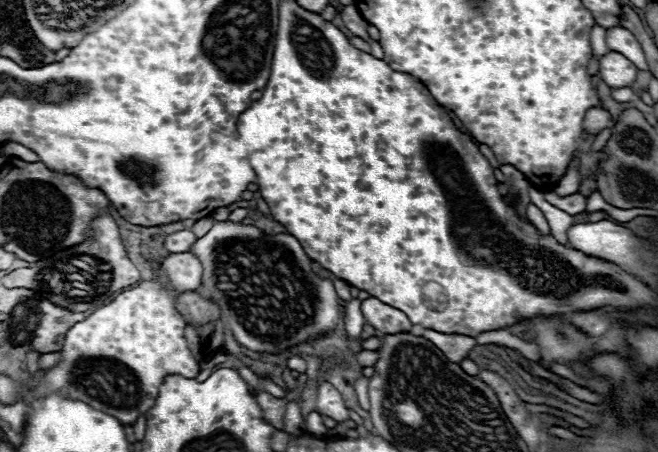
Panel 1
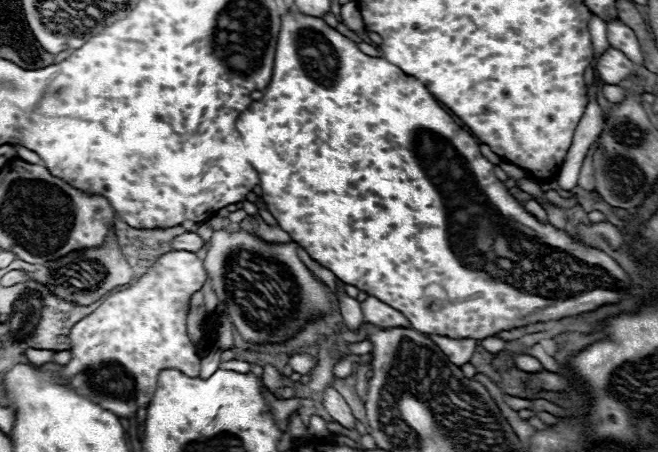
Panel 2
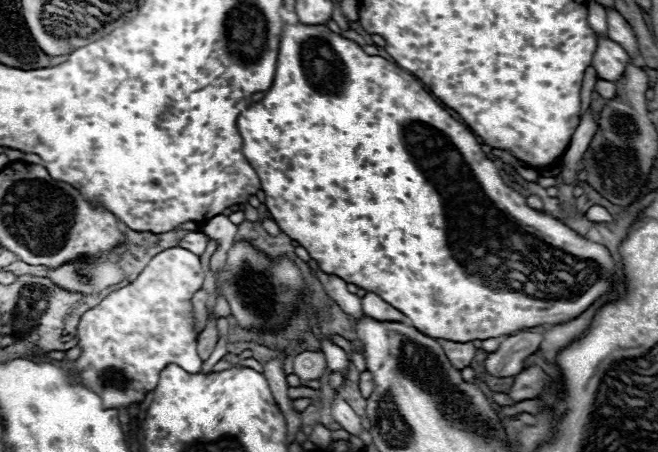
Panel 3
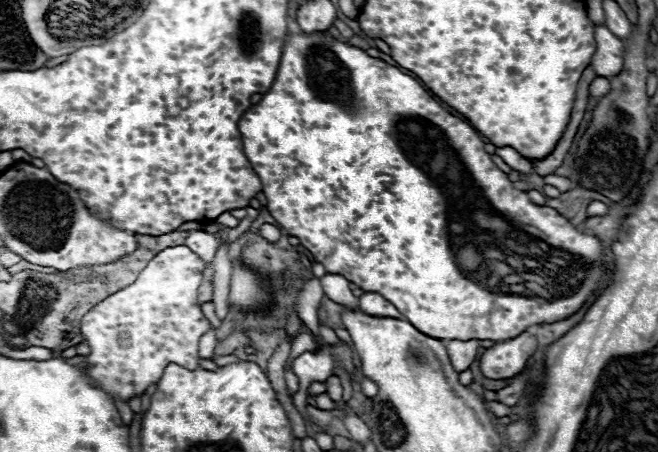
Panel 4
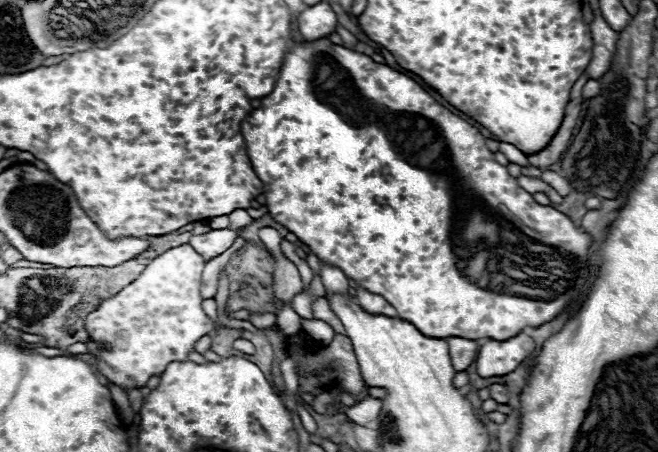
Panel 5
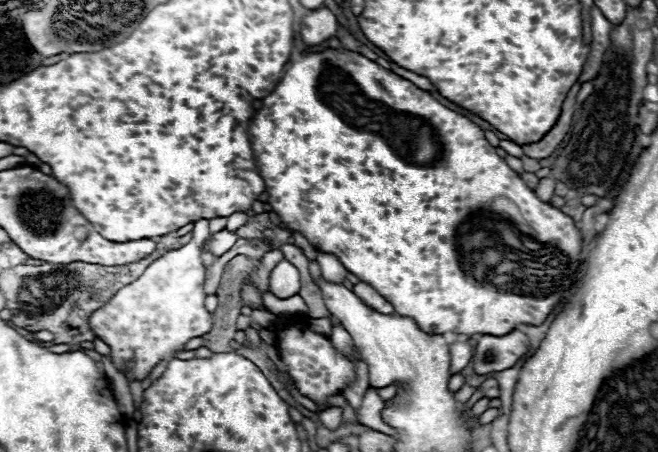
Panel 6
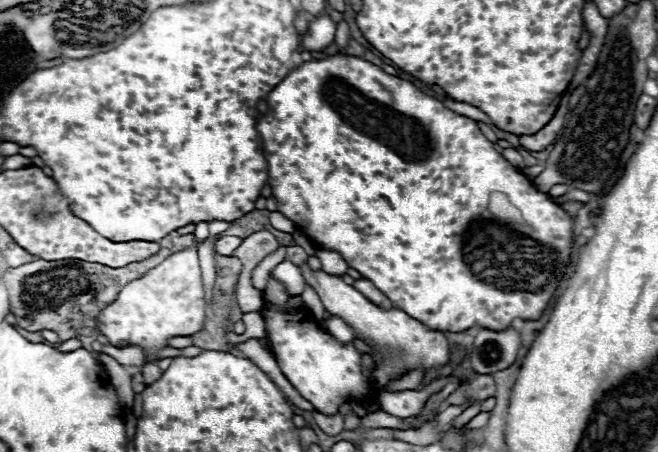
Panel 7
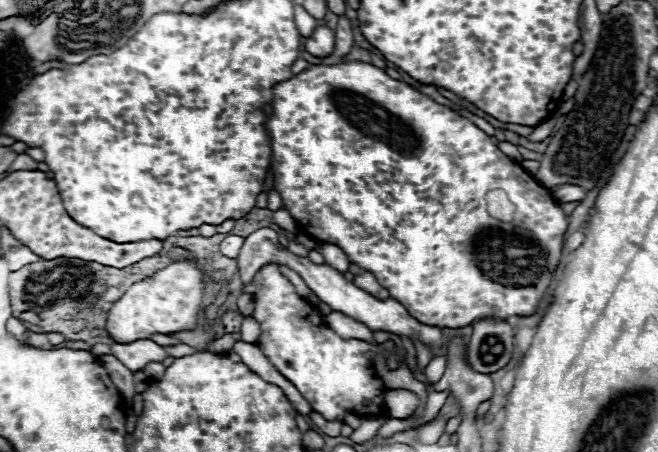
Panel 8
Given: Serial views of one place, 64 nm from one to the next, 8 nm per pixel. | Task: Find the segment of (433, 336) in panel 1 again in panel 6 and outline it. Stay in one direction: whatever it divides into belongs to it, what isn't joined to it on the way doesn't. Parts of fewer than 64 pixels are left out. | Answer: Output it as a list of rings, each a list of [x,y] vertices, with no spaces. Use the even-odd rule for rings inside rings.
[[[452,342],[450,344],[450,356],[452,356],[452,366],[450,372],[458,374],[460,370],[466,368],[466,364],[474,356],[474,346],[470,342]]]

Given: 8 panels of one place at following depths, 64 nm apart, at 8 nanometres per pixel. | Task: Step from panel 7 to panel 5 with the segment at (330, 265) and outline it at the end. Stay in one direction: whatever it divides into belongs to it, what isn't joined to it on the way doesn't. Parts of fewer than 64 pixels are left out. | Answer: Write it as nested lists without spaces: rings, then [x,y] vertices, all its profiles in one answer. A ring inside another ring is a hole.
[[[328,264],[322,266],[322,282],[330,294],[348,294],[348,278],[340,268],[332,268]]]

